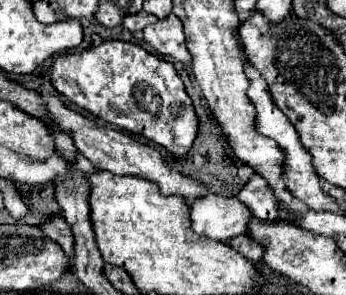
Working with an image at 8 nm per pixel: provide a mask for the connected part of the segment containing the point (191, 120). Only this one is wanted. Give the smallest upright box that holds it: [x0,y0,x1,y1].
[52,41,198,157]

